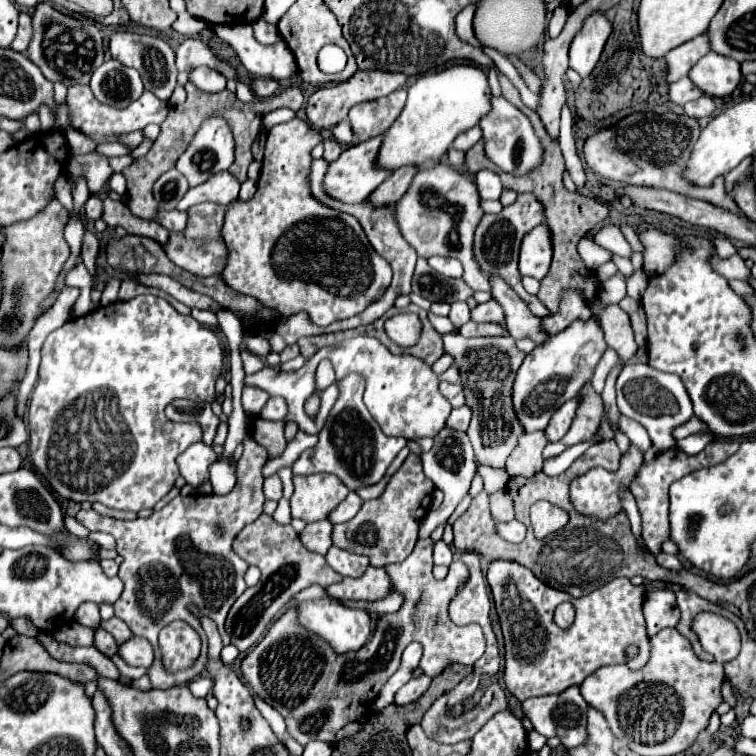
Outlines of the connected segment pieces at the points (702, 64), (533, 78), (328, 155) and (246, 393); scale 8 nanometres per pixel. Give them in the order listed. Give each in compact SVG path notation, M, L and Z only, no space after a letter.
M709 52L689 72L689 80L707 96L729 96L741 84L741 68L733 58Z
M507 56L509 58L509 62L517 68L517 72L521 74L521 78L523 78L523 82L527 84L527 88L533 92L533 94L539 94L539 90L541 90L541 78L523 62L523 60L519 60L519 58L513 58L513 56Z
M325 140L325 152L323 152L323 160L327 162L333 162L339 158L339 154L343 152L341 144L337 144L335 140Z
M243 386L243 408L245 408L245 412L257 414L259 408L263 408L267 400L269 400L269 396L265 392L261 392L259 388Z

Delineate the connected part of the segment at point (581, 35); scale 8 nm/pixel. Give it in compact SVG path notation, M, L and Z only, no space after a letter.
M601 10L591 12L569 46L569 68L573 68L581 78L587 78L599 62L609 34L611 22L607 16Z

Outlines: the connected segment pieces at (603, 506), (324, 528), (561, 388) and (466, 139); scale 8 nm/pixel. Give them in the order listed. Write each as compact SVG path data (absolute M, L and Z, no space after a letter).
M631 446L631 450L621 458L621 468L617 472L609 472L605 468L593 468L585 476L579 476L577 480L573 480L573 484L571 484L571 502L573 502L575 510L589 516L589 518L597 518L597 520L613 518L621 510L619 488L631 484L631 480L633 480L635 472L639 470L641 464L643 464L643 454L635 446Z
M329 520L311 522L311 524L307 524L305 530L301 532L301 542L305 544L307 550L325 556L327 550L333 546L331 530L333 530L333 524L331 524Z
M591 318L589 322L573 322L567 330L551 336L545 344L529 352L517 370L513 380L513 410L525 432L537 432L545 428L551 414L565 404L565 400L577 396L581 386L591 380L593 368L603 356L607 344L603 340L601 326Z
M469 128L469 132L461 132L461 136L457 136L457 140L453 140L453 148L467 152L473 144L477 144L481 140L481 128Z

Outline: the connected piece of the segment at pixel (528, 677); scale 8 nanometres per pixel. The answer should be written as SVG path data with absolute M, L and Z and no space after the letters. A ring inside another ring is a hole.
M495 560L487 568L487 582L505 638L503 678L509 692L519 702L533 696L561 694L567 688L581 684L597 668L625 662L625 648L629 644L639 646L639 656L629 662L631 670L643 668L649 660L651 638L645 632L643 618L645 586L633 586L629 578L615 578L583 598L573 598L549 588L517 562ZM561 602L571 602L577 610L575 624L569 630L561 630L553 620L553 612Z

